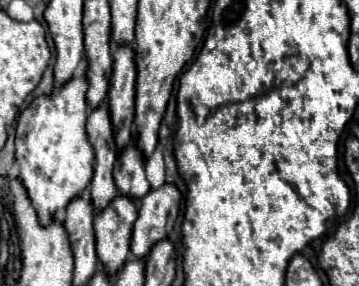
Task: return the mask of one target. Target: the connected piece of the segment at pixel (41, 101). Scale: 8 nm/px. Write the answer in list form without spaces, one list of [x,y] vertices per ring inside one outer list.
[[[86,73],[76,75],[56,87],[52,95],[34,97],[18,117],[16,159],[20,161],[20,179],[42,225],[48,225],[50,219],[64,209],[70,199],[78,197],[92,179],[92,145],[88,143],[88,135],[84,135],[84,123],[90,111],[86,91]]]

